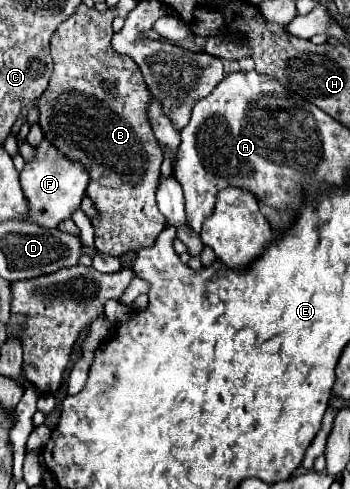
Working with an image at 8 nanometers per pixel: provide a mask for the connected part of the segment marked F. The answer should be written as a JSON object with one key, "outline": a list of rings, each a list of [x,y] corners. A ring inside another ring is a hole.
{"outline":[[[41,141],[37,147],[37,157],[25,163],[21,171],[21,187],[29,201],[29,215],[33,221],[45,227],[57,227],[61,221],[69,219],[75,209],[79,209],[81,199],[85,197],[85,189],[89,185],[89,175],[77,163],[69,163],[49,141]]]}

